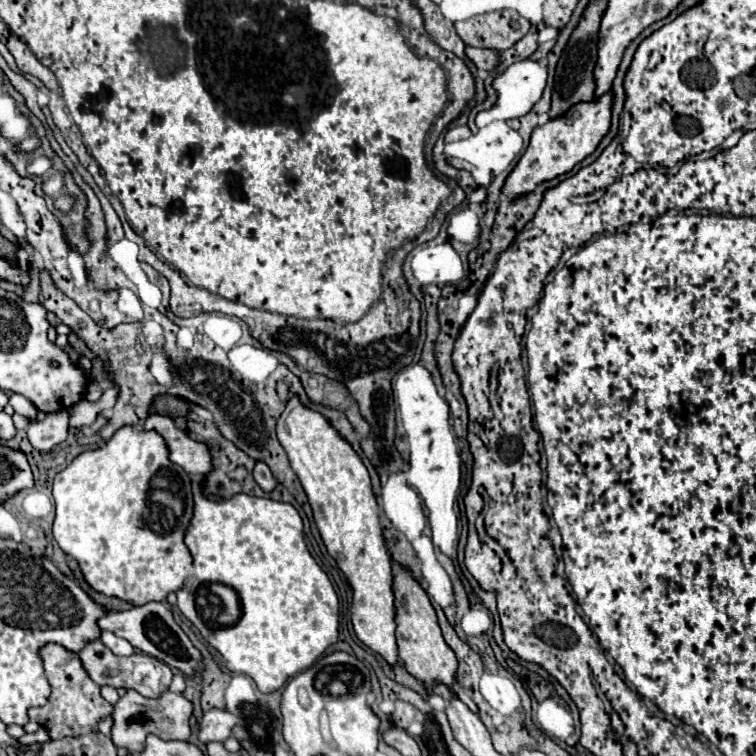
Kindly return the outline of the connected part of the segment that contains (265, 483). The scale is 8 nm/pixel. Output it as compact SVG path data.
M258 461L256 467L254 467L254 481L256 481L256 483L262 487L262 491L266 491L266 493L270 493L270 491L276 489L276 479L274 479L272 471L270 471L262 461Z

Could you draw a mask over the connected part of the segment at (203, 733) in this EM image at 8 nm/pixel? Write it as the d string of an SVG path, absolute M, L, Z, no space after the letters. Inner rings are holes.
M210 709L204 713L200 721L200 731L198 731L198 741L202 745L210 743L224 743L232 735L232 727L240 723L240 719L224 709Z

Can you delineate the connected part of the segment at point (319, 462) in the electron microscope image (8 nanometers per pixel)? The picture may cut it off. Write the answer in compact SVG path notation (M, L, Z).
M298 397L288 401L282 417L278 419L276 433L308 495L320 537L352 587L354 599L350 613L356 637L394 667L398 663L398 645L394 635L396 607L392 593L394 575L390 555L384 547L378 503L370 487L368 469L336 429L332 429L320 413L306 409Z

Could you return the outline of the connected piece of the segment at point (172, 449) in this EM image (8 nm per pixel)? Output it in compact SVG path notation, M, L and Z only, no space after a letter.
M150 415L144 423L144 429L154 429L162 435L170 453L170 461L180 465L192 479L202 481L204 473L212 469L208 447L204 443L192 441L184 431L176 429L172 419L162 415Z

